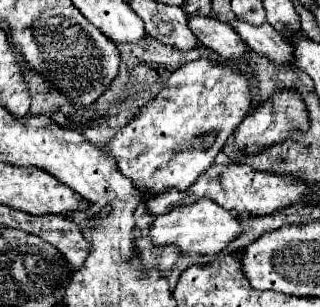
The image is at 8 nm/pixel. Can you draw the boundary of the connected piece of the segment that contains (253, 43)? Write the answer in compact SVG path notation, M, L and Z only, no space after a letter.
M235 18L235 22L231 22L231 28L241 36L241 40L251 50L265 54L271 62L291 64L291 60L293 60L291 44L287 44L287 40L283 40L279 36L279 32L275 32L275 28L271 28L271 24L263 22L261 26L253 26L253 24L247 24L245 20Z

